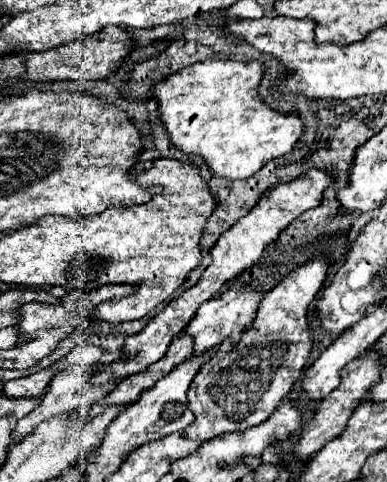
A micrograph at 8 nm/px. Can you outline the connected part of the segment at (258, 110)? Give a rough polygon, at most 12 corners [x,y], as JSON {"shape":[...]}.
{"shape":[[204,60],[150,88],[174,148],[240,180],[302,134],[260,62]]}

